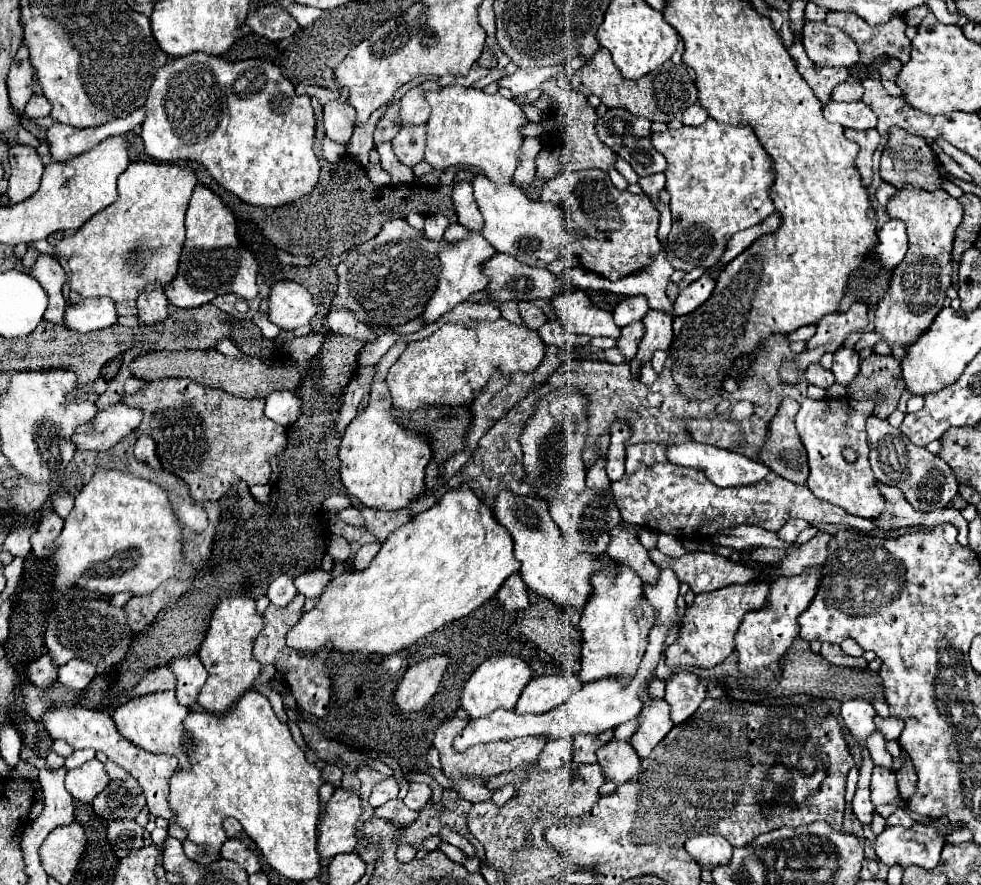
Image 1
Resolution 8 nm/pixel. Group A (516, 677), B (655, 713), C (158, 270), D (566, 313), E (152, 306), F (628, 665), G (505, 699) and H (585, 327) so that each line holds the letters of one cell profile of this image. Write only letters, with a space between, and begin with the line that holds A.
A G
B
C
D H
E
F

